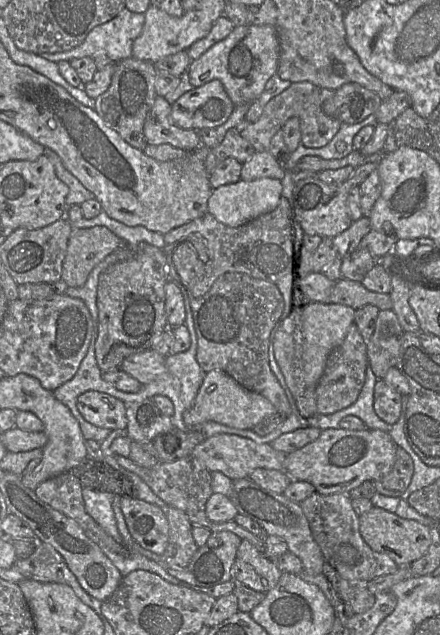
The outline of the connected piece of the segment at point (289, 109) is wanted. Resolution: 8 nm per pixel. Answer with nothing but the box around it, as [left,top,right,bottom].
[235,81,342,152]

